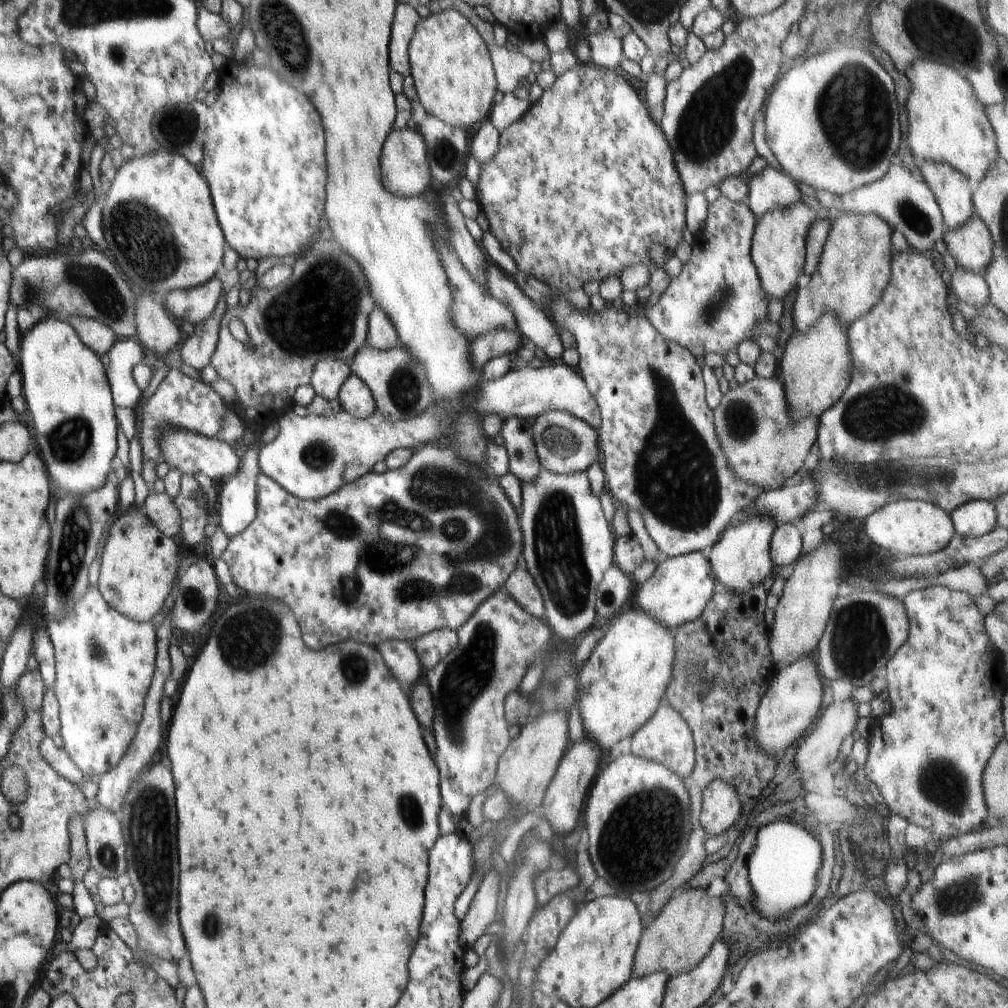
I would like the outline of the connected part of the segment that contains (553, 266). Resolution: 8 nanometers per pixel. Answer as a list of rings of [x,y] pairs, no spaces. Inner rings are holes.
[[[588,63],[584,66],[582,64],[577,64],[574,67],[574,70],[570,70],[570,72],[565,72],[562,76],[559,76],[556,79],[556,82],[552,84],[550,88],[547,88],[544,92],[540,100],[535,103],[531,103],[530,108],[524,113],[522,118],[519,118],[516,122],[513,122],[508,128],[505,128],[499,136],[499,149],[496,151],[496,154],[492,156],[492,158],[484,164],[480,165],[480,178],[478,178],[478,187],[476,191],[476,200],[480,205],[480,210],[482,211],[483,218],[481,221],[488,227],[492,234],[495,236],[495,239],[498,242],[504,242],[506,248],[508,249],[507,255],[511,258],[512,261],[515,262],[515,265],[520,271],[524,271],[529,275],[532,275],[534,278],[537,278],[539,281],[542,281],[544,284],[547,284],[550,288],[557,289],[562,295],[566,292],[570,292],[570,290],[578,290],[578,288],[583,288],[584,284],[590,281],[602,282],[607,276],[610,275],[618,275],[620,276],[620,272],[624,270],[625,267],[638,264],[639,262],[644,262],[653,268],[655,265],[649,256],[647,250],[654,243],[662,243],[667,248],[667,255],[674,255],[675,246],[678,243],[682,242],[682,230],[686,228],[685,223],[685,209],[686,209],[686,196],[683,188],[681,187],[678,173],[675,169],[675,162],[673,161],[673,153],[671,152],[671,148],[665,139],[665,136],[662,134],[659,126],[657,127],[652,119],[648,116],[648,110],[645,109],[644,103],[640,100],[640,96],[636,93],[636,90],[632,87],[630,83],[628,83],[620,74],[615,74],[613,70],[603,69],[602,67],[598,67],[596,65],[592,65]]]

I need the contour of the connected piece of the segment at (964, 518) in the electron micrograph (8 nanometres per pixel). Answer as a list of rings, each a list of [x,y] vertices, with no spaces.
[[[974,499],[955,508],[949,514],[955,534],[978,538],[987,535],[997,526],[997,512],[994,502]]]

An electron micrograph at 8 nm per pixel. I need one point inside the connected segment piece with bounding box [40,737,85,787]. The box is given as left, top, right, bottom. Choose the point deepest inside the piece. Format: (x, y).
(58, 758)

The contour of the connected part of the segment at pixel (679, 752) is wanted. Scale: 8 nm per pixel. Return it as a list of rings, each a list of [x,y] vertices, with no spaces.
[[[662,703],[654,716],[631,738],[631,751],[635,757],[664,765],[687,783],[695,765],[695,744],[687,722],[671,706]]]

